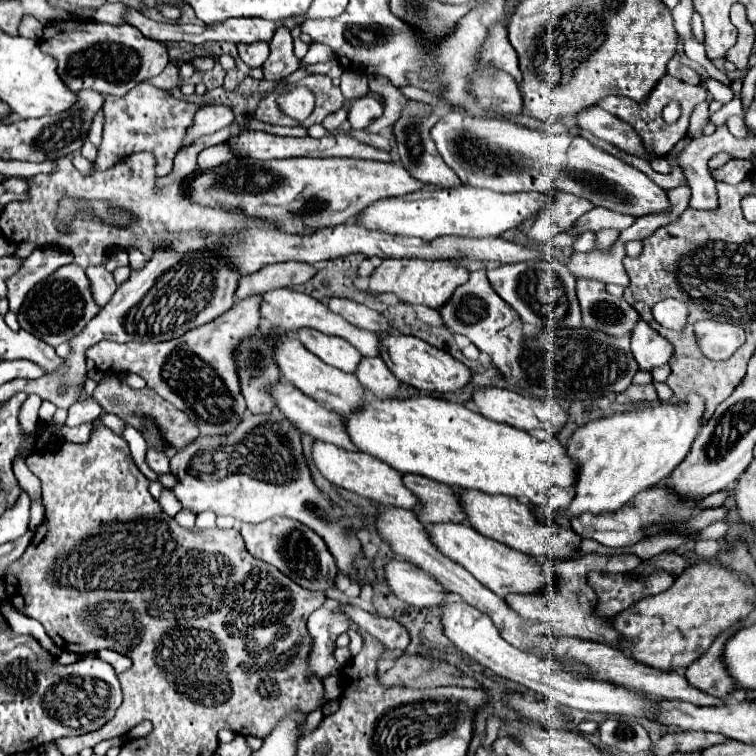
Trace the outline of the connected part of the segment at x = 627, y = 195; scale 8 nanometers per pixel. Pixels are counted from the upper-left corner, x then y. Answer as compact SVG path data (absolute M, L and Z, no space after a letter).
M458 111L440 117L430 135L444 163L454 169L464 185L500 193L566 191L584 197L598 207L634 217L658 213L668 207L666 191L652 183L642 171L594 147L580 135L552 135L506 119L480 119Z

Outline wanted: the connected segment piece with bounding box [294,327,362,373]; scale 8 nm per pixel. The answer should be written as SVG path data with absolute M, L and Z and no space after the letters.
M308 327L296 329L294 333L302 341L302 345L306 349L310 349L316 357L320 357L324 363L328 363L340 371L348 371L348 373L356 371L356 365L362 355L358 353L358 349L354 345L350 345L342 337L326 335L316 329L308 329Z

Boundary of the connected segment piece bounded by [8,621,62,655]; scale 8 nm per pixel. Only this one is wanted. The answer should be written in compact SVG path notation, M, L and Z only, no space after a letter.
M8 621L10 625L12 625L12 629L16 631L16 633L24 633L24 635L32 635L32 637L36 637L42 645L44 645L44 649L48 649L50 653L54 653L54 655L60 655L62 651L54 645L54 641L46 635L46 631L42 629L42 625L38 623L38 621Z

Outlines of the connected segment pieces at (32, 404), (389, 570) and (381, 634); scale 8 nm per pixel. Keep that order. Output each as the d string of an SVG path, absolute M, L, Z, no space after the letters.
M28 395L28 399L24 401L24 405L22 405L22 409L20 409L20 423L24 425L26 433L32 431L32 427L36 425L40 405L42 405L42 399L40 399L38 395Z
M390 559L384 565L384 575L390 591L408 605L438 607L444 601L444 587L408 561Z
M346 607L346 613L360 629L364 629L374 639L378 639L388 651L392 649L404 651L408 647L410 637L408 637L408 631L400 623L386 617L376 617L360 607Z

